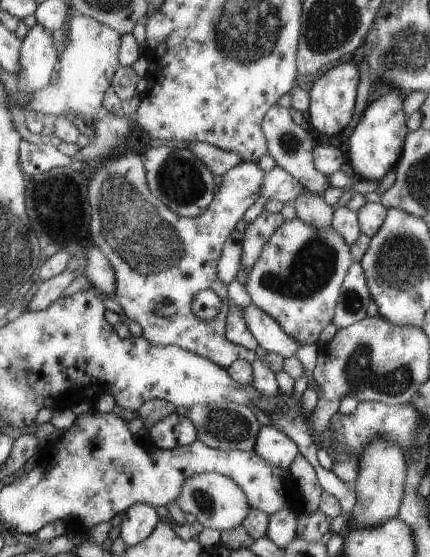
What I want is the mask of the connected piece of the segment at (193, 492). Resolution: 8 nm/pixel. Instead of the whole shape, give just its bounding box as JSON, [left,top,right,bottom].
[174,472,251,531]

